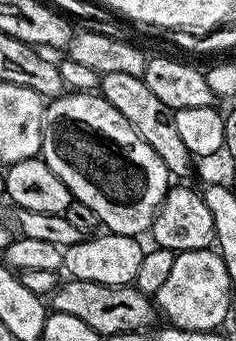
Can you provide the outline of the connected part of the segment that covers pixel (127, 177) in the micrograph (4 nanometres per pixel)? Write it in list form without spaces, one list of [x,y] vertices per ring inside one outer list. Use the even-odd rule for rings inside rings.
[[[73,91],[59,95],[44,109],[44,128],[40,142],[42,158],[66,185],[73,199],[82,201],[98,213],[101,224],[111,234],[140,237],[151,228],[156,211],[162,205],[170,186],[170,176],[162,157],[134,133],[134,125],[110,105],[103,95],[90,91]]]

